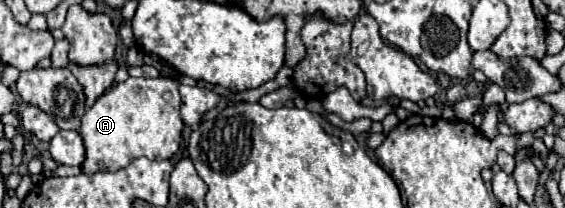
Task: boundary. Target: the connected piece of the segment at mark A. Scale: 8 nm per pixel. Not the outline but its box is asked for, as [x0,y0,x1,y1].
[80,77,182,175]

